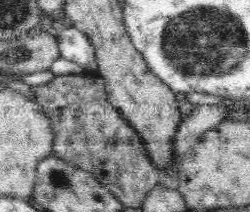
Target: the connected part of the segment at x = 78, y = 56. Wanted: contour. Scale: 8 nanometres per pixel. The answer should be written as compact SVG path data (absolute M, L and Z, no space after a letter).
M73 26L66 29L56 28L55 33L60 56L65 60L71 60L80 65L87 65L96 60L89 37L78 28Z

